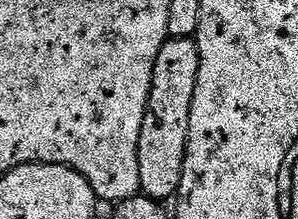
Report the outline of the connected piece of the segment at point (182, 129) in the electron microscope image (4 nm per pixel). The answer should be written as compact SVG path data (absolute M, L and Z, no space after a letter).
M170 37L156 55L152 87L144 123L140 127L140 190L156 202L166 203L180 187L184 155L188 143L188 123L192 115L192 95L196 95L196 75L200 71L198 42L194 37Z

